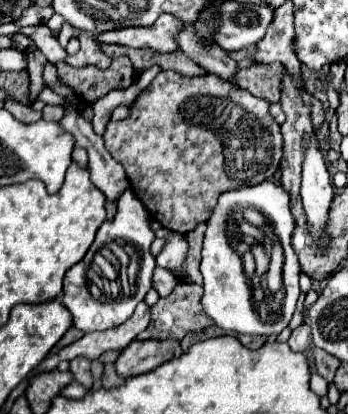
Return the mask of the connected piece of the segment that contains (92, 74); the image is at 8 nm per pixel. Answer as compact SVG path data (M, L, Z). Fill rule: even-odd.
M117 57L107 69L93 65L71 67L67 63L57 63L57 77L63 85L75 91L75 95L85 103L95 103L113 89L127 89L133 79L133 65L127 57Z

